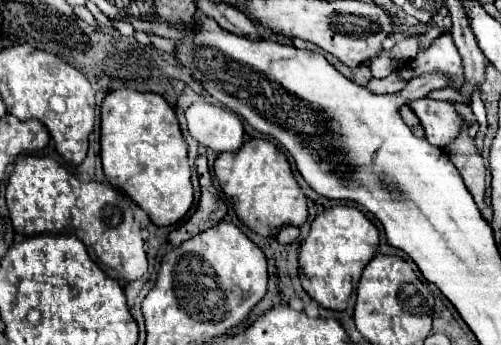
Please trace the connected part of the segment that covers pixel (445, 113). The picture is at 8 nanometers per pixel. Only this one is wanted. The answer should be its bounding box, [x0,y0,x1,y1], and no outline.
[408,98,460,148]

